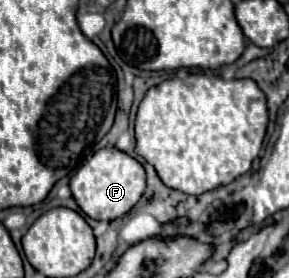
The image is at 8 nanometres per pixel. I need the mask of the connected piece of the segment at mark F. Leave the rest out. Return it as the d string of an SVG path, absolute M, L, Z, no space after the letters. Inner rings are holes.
M105 147L105 149L99 149L71 177L69 187L71 187L73 199L77 201L77 205L81 207L85 215L89 215L91 219L99 219L99 221L101 219L111 221L111 219L117 219L129 213L135 207L135 203L141 199L145 191L145 169L141 167L137 159L129 157L127 153L115 147Z

